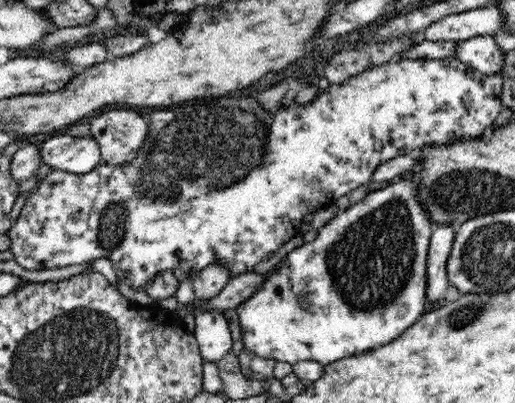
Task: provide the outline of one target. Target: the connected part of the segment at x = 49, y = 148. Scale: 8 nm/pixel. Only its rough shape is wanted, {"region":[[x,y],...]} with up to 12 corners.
{"region":[[66,134],[41,143],[53,171],[87,174],[102,162],[93,136]]}

